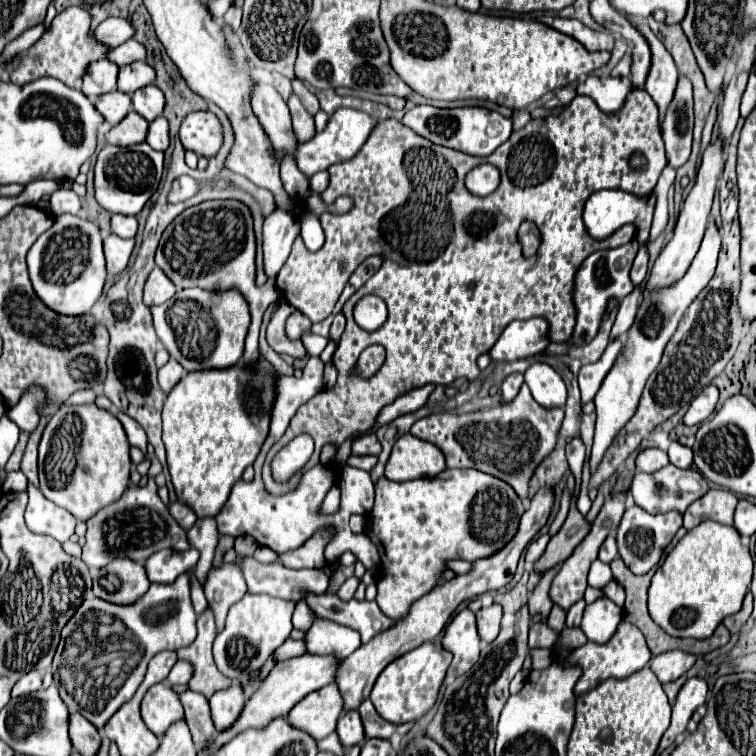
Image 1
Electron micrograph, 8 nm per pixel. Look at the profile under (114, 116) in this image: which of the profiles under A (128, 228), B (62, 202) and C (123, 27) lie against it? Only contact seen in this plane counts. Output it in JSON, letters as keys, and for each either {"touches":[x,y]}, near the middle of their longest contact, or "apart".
{"A":"apart","B":"apart","C":"apart"}

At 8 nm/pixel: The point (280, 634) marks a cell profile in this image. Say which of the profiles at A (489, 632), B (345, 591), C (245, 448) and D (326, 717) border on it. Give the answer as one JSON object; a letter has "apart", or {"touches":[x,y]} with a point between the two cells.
{"A":"apart","B":"apart","C":"apart","D":"apart"}

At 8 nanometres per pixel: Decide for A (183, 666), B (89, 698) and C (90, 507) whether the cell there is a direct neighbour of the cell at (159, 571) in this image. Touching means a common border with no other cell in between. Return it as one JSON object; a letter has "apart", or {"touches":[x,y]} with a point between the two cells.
{"A":"apart","B":{"touches":[171,581]},"C":"apart"}

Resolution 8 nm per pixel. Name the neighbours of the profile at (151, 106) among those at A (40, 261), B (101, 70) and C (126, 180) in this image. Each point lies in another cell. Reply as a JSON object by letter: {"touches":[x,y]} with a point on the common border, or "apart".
{"A":"apart","B":"apart","C":"apart"}

